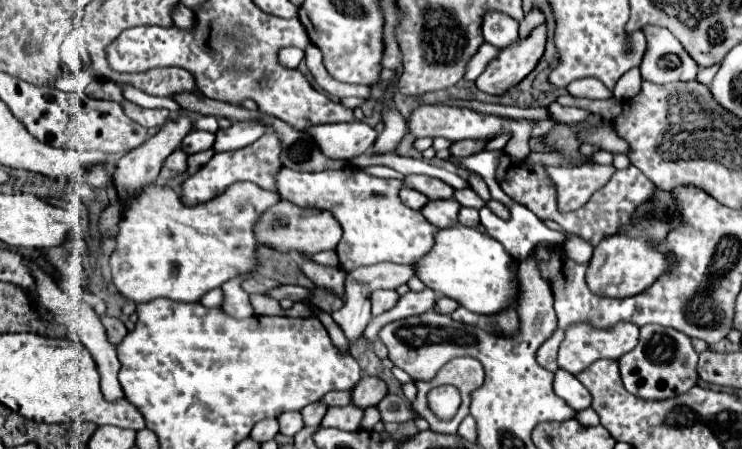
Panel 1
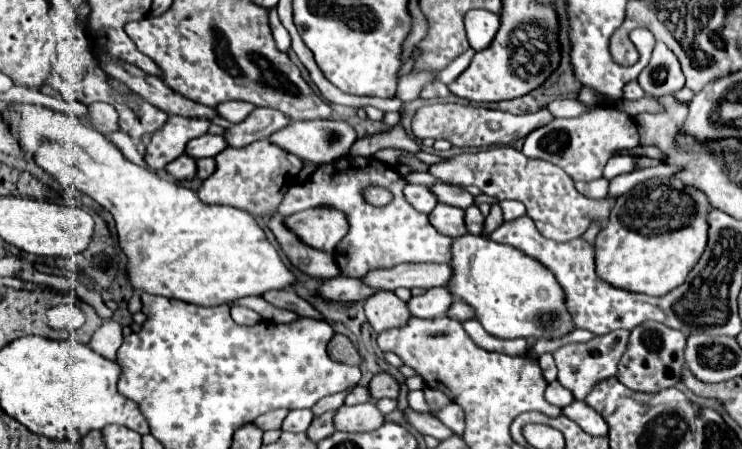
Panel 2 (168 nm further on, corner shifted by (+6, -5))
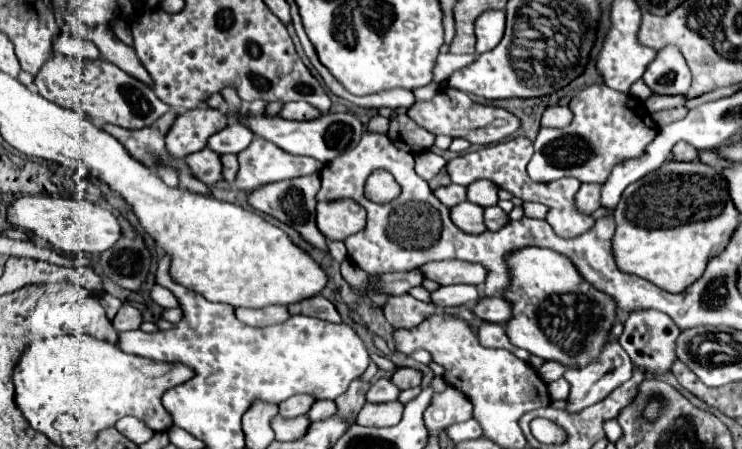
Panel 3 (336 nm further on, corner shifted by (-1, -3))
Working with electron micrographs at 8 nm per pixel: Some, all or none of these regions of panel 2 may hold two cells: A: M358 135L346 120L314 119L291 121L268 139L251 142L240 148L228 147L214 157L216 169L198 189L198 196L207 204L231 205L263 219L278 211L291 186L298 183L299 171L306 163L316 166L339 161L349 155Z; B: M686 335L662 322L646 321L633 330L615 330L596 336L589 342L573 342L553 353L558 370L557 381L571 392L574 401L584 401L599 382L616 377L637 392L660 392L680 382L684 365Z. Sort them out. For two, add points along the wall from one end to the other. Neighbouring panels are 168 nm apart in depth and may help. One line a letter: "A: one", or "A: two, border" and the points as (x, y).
A: two, border (267, 139), (297, 155), (305, 163)
B: two, border (630, 331), (624, 352), (617, 364), (616, 376)

